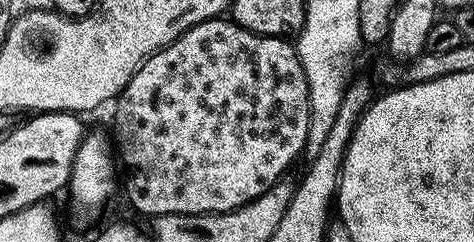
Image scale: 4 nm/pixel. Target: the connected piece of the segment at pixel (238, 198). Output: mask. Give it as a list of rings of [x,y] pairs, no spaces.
[[[214,18],[205,20],[202,24],[191,26],[182,36],[175,38],[166,48],[161,48],[151,58],[147,58],[139,66],[139,70],[135,70],[135,74],[131,78],[131,82],[127,82],[125,89],[121,91],[120,96],[116,97],[115,105],[117,109],[113,112],[113,132],[111,131],[111,139],[115,145],[116,155],[119,157],[120,167],[123,169],[123,192],[125,188],[125,196],[129,199],[129,204],[137,212],[142,212],[146,218],[154,216],[166,216],[167,214],[179,214],[180,216],[202,216],[208,212],[230,212],[244,204],[250,204],[252,200],[259,198],[269,188],[276,186],[277,181],[286,175],[285,171],[293,164],[293,159],[300,157],[307,142],[307,134],[309,130],[309,90],[307,78],[304,76],[303,66],[300,65],[300,58],[297,56],[297,49],[288,39],[279,36],[260,36],[251,30],[239,27],[238,24],[230,22],[225,18]]]

